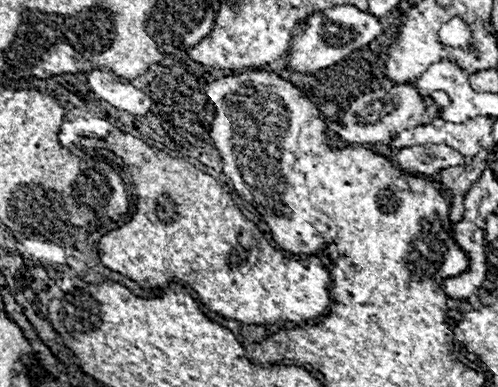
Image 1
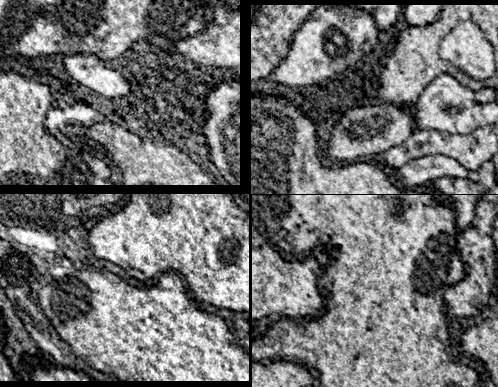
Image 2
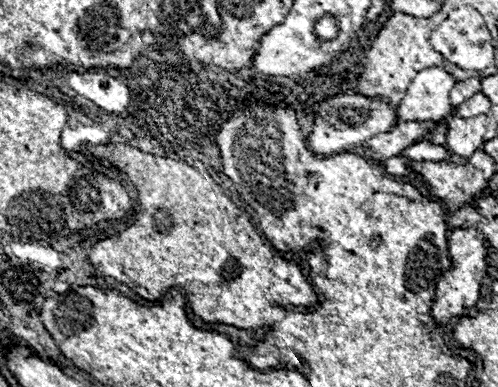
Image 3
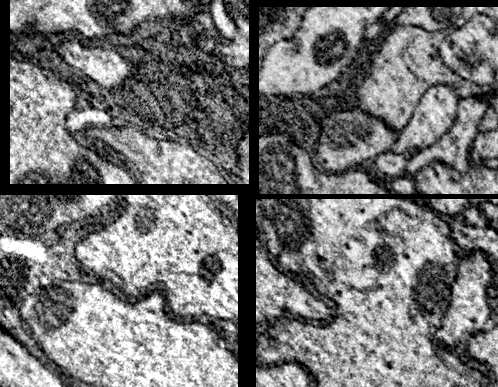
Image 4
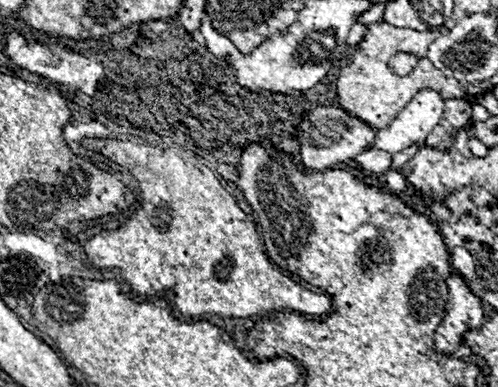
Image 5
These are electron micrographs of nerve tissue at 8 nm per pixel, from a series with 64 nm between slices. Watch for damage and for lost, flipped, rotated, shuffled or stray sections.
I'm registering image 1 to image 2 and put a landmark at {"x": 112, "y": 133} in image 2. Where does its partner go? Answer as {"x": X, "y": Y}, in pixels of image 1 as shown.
{"x": 127, "y": 147}

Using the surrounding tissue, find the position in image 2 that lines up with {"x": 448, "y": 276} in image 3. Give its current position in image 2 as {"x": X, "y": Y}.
{"x": 455, "y": 286}

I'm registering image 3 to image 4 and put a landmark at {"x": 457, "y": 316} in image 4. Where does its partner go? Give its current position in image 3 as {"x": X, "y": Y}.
{"x": 445, "y": 303}

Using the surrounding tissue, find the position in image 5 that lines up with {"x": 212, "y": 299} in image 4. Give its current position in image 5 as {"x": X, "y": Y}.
{"x": 225, "y": 296}

